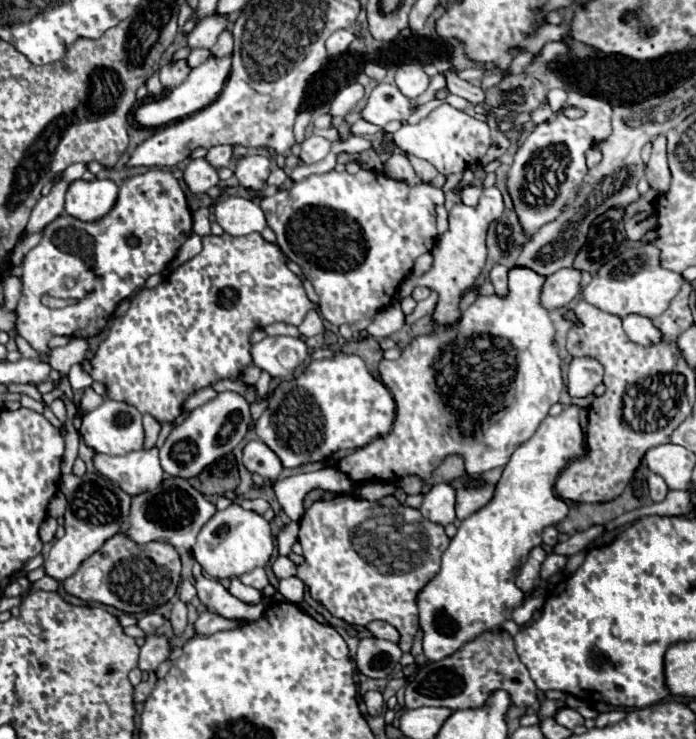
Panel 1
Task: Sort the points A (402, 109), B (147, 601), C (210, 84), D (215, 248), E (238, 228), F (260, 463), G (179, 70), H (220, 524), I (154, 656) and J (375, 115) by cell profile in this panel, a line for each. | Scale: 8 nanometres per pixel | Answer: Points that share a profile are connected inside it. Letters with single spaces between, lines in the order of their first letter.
A J
B
C
D
E
F
G
H
I

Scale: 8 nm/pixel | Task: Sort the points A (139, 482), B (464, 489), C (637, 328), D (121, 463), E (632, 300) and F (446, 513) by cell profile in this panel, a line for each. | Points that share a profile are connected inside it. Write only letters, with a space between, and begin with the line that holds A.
A D
B
C
E
F

